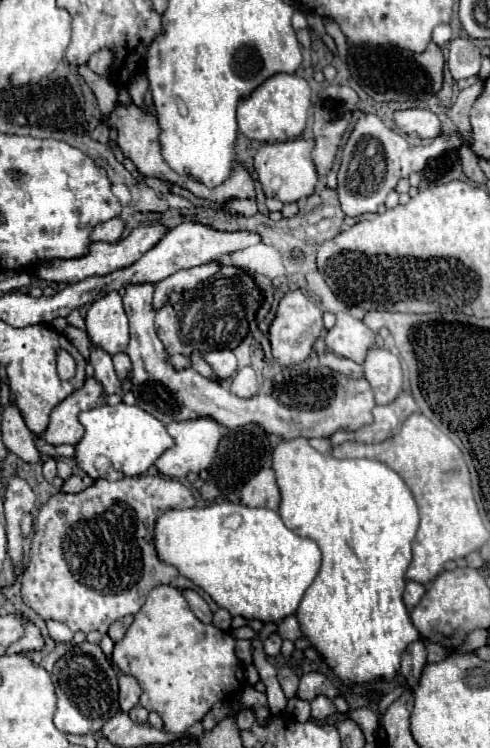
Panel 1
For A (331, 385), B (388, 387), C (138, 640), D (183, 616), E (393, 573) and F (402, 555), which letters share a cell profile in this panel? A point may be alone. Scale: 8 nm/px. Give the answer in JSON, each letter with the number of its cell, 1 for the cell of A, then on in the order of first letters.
{"A":1,"B":2,"C":3,"D":3,"E":4,"F":4}

